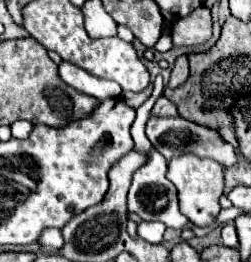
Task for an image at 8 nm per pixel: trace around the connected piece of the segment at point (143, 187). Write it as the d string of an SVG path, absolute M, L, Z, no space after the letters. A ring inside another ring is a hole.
M161 74L155 77L153 93L151 93L151 97L137 109L137 117L135 117L135 123L133 123L133 127L131 127L131 135L133 135L133 141L135 141L135 149L141 151L141 153L145 153L145 155L149 157L149 161L147 161L147 165L143 165L143 167L141 167L139 171L135 171L135 175L133 175L133 183L131 183L129 197L127 197L127 209L129 209L131 213L137 213L143 221L161 221L161 223L165 223L165 225L171 227L171 229L183 229L183 227L189 223L189 219L187 219L185 215L181 215L181 211L179 211L179 201L177 201L177 189L175 189L175 185L165 177L167 161L165 161L163 155L149 143L149 139L147 139L147 135L145 135L145 123L147 123L147 119L149 119L149 115L151 115L151 109L153 109L157 97L161 95L161 91L164 89L163 82L164 79Z

